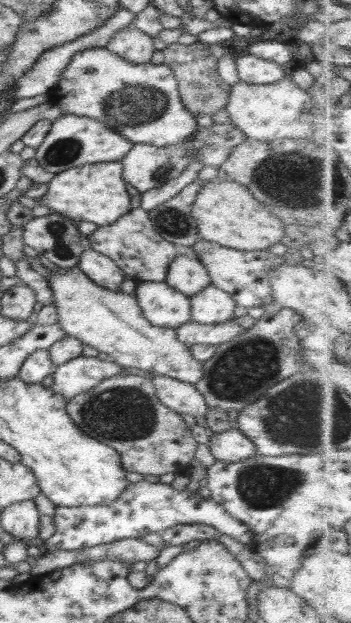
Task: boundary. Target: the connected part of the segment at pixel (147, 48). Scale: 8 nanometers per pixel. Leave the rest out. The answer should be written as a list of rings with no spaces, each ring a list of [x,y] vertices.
[[[133,25],[118,29],[105,48],[132,63],[150,63],[155,50],[153,38],[144,35]]]

